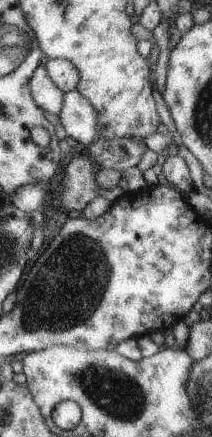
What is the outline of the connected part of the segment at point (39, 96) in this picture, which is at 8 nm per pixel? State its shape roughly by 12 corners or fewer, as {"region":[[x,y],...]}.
{"region":[[42,64],[31,77],[35,104],[60,115],[65,93]]}

